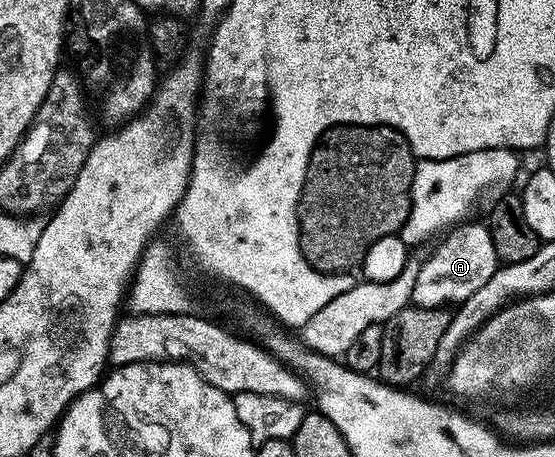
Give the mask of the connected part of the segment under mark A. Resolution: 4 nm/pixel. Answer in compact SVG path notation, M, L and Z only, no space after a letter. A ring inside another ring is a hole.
M462 222L450 230L444 236L446 239L434 249L433 256L426 263L420 264L419 277L415 281L411 300L412 306L448 308L449 303L458 305L486 285L495 274L499 268L499 260L488 226L484 222L469 222Z

